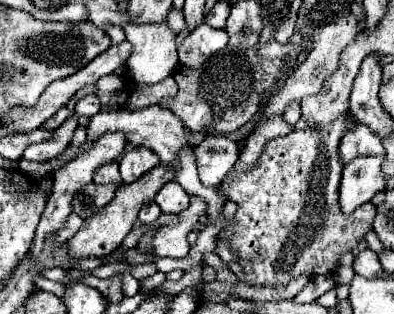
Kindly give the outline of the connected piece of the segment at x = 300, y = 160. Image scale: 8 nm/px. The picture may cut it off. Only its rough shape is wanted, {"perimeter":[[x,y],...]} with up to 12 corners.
{"perimeter":[[359,123],[267,141],[222,183],[251,285],[327,275],[373,229],[339,207]]}

